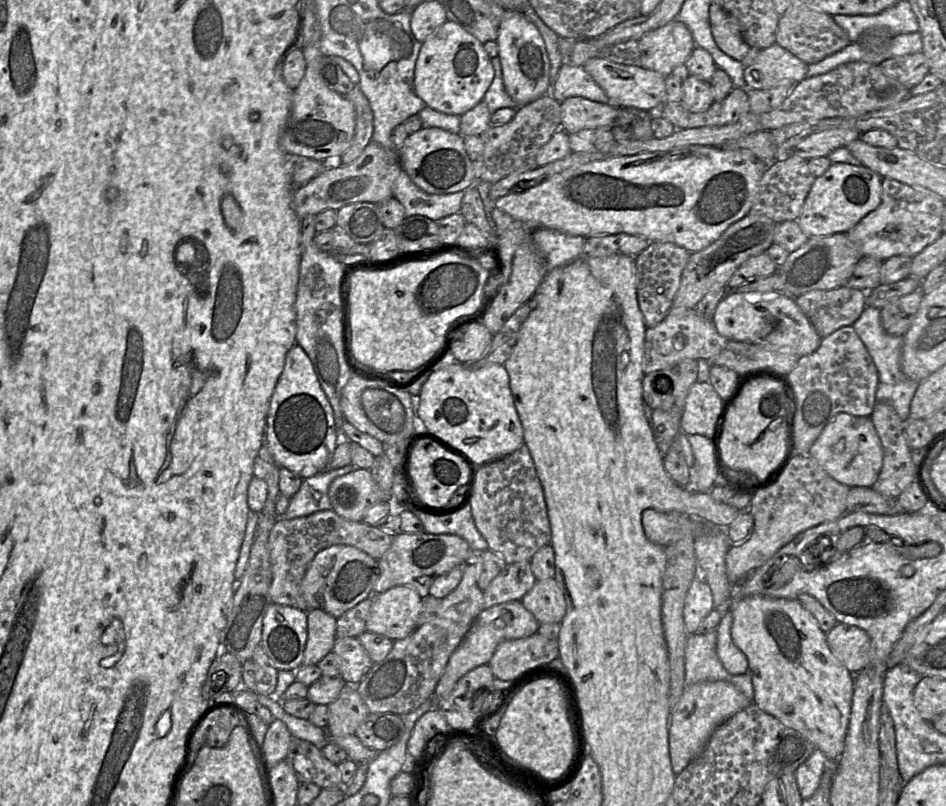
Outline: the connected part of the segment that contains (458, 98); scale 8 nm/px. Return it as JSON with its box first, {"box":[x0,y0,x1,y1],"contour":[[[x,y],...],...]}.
{"box":[413,20,493,116],"contour":[[[447,20],[422,43],[413,89],[427,107],[444,114],[461,116],[483,100],[493,78],[491,58],[482,43],[460,25]]]}

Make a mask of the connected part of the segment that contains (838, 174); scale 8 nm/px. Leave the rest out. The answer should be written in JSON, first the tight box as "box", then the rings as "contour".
{"box":[797,163,882,238],"contour":[[[832,163],[815,181],[797,221],[811,238],[847,233],[860,220],[874,211],[882,199],[882,177],[863,165]]]}

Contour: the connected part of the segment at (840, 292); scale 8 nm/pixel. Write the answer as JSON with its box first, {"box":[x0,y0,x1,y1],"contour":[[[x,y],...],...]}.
{"box":[795,285,867,337],"contour":[[[845,285],[830,290],[812,290],[795,297],[797,305],[820,337],[844,326],[852,326],[866,304],[867,292]]]}

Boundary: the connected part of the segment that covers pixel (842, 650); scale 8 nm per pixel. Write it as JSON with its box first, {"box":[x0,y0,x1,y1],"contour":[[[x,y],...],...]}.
{"box":[826,623,871,673],"contour":[[[837,623],[826,633],[826,640],[834,655],[851,673],[860,672],[868,664],[871,638],[863,629]]]}

